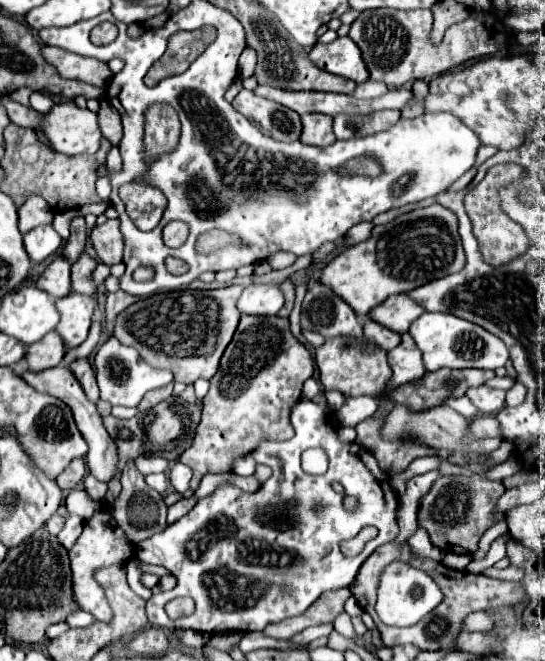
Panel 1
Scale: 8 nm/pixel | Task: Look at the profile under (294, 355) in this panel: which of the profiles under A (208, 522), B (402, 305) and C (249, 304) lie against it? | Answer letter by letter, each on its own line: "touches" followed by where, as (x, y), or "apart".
A: touches (291, 425)
B: apart
C: touches (258, 315)

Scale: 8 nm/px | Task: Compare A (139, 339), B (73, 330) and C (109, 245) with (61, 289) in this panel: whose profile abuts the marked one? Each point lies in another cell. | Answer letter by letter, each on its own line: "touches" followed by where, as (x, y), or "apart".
A: apart
B: touches (64, 295)
C: apart

